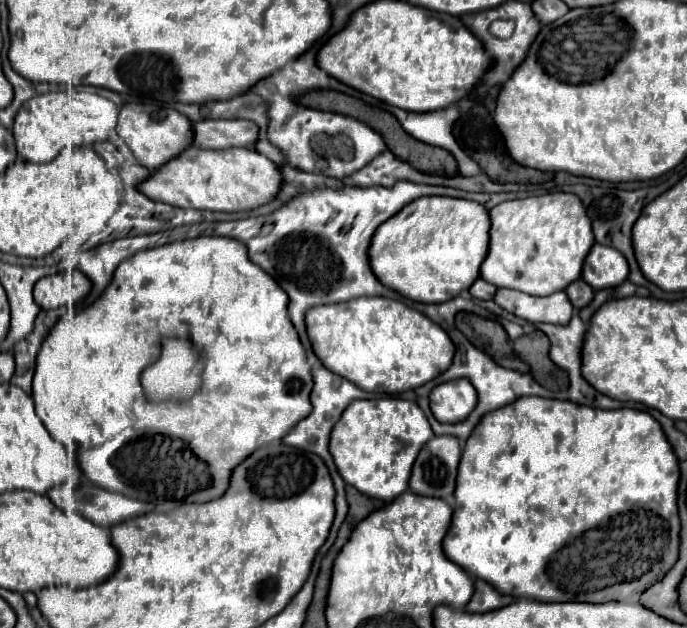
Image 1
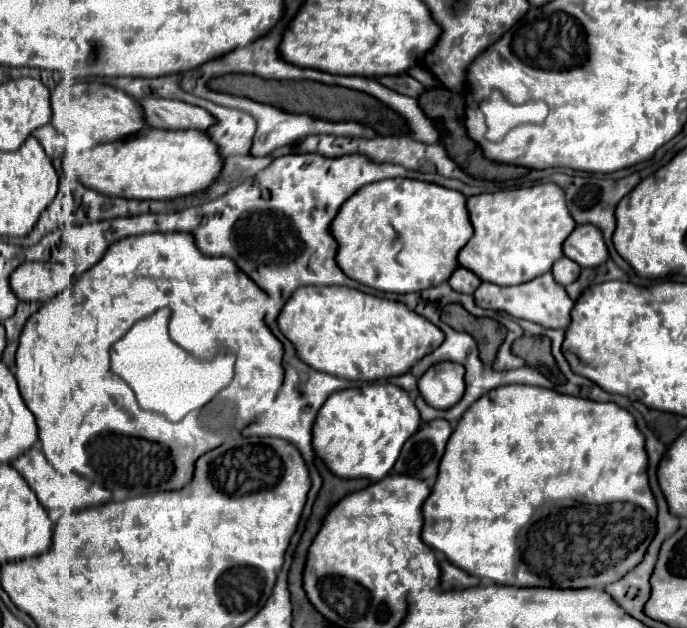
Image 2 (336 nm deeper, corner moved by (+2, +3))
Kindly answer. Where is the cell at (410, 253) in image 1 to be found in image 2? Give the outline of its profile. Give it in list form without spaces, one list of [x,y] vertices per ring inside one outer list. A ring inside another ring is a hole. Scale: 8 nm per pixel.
[[[409,178],[383,180],[361,188],[361,192],[353,194],[351,200],[347,200],[341,206],[341,212],[335,216],[331,228],[333,236],[339,242],[337,250],[339,268],[349,278],[361,284],[395,294],[421,292],[447,282],[449,276],[459,268],[457,256],[461,248],[473,236],[467,212],[467,198],[461,192]]]

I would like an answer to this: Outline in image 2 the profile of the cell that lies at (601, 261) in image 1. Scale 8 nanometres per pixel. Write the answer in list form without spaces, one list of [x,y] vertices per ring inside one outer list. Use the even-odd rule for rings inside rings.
[[[593,224],[577,226],[569,240],[563,244],[563,254],[577,262],[581,268],[597,268],[609,258],[601,230]]]

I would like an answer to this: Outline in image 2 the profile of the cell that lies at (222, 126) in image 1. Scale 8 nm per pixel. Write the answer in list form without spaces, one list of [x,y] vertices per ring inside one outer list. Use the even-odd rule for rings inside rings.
[[[145,98],[141,100],[145,108],[145,116],[149,116],[149,126],[167,128],[167,130],[203,130],[207,132],[217,118],[207,110],[181,102],[181,100],[165,100],[165,98]]]

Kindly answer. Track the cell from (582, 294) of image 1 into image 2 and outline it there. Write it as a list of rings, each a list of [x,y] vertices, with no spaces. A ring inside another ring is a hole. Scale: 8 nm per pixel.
[[[563,256],[563,258],[557,260],[557,264],[551,268],[551,274],[553,274],[553,278],[557,280],[557,284],[569,286],[569,284],[573,284],[573,282],[579,278],[581,268],[579,268],[573,260],[569,260],[569,258]]]

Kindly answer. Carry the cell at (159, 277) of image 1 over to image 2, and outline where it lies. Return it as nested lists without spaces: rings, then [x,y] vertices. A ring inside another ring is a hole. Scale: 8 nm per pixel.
[[[153,232],[131,236],[111,244],[105,256],[81,276],[73,286],[73,296],[69,290],[57,294],[49,300],[39,312],[35,312],[21,334],[19,350],[17,350],[17,382],[21,396],[27,408],[37,418],[39,442],[47,456],[47,460],[63,474],[67,466],[71,472],[103,486],[113,492],[115,500],[135,498],[141,494],[151,494],[151,490],[167,492],[181,490],[193,480],[195,462],[205,452],[217,448],[223,440],[219,434],[211,430],[203,430],[197,418],[185,416],[181,424],[185,424],[185,444],[189,440],[189,448],[185,454],[175,454],[175,438],[179,438],[179,422],[169,422],[159,412],[139,408],[133,390],[109,370],[109,348],[117,342],[137,320],[153,314],[157,308],[171,308],[175,316],[175,324],[183,324],[183,314],[199,314],[207,324],[207,332],[197,334],[195,340],[185,340],[175,334],[175,342],[185,346],[187,350],[215,350],[219,346],[227,348],[235,354],[235,378],[233,382],[219,392],[221,400],[235,404],[235,428],[243,430],[249,426],[259,414],[263,414],[269,404],[275,400],[283,378],[283,344],[273,336],[269,326],[265,324],[265,312],[269,296],[249,278],[231,258],[211,258],[199,252],[189,232]]]

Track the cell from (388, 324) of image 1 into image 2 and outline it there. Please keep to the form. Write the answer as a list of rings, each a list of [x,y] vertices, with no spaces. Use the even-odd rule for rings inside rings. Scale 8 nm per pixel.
[[[347,286],[299,288],[277,322],[305,364],[345,380],[401,376],[443,344],[443,332],[403,302],[377,298]]]

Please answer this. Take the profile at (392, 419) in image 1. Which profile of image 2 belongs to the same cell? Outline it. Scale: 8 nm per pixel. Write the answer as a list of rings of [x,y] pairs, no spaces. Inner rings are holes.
[[[369,384],[335,392],[321,406],[313,426],[313,450],[339,478],[371,478],[383,480],[401,448],[413,432],[417,432],[421,416],[409,394],[393,384]]]

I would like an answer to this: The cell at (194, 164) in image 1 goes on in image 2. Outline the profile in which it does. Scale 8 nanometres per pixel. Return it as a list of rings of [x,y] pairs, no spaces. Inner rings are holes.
[[[147,128],[125,144],[101,144],[75,162],[81,182],[101,194],[137,200],[175,200],[205,192],[223,170],[219,146],[201,130]]]

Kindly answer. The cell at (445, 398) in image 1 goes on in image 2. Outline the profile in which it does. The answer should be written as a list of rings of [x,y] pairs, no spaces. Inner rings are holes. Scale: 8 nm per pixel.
[[[439,362],[419,378],[419,392],[433,408],[453,408],[465,392],[465,368],[455,362]]]

